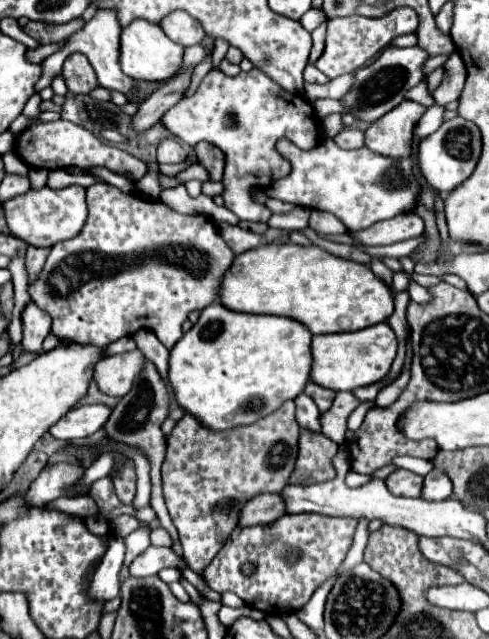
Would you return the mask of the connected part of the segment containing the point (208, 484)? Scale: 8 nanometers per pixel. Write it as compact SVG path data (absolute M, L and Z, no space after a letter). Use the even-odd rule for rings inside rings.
M283 403L273 415L249 425L235 427L233 431L205 431L197 427L191 415L183 415L167 437L167 455L163 461L163 495L173 525L179 531L185 563L201 579L205 567L213 561L219 549L225 545L229 533L237 527L237 511L259 493L279 493L289 483L297 455L299 455L299 425L295 421L295 403Z

